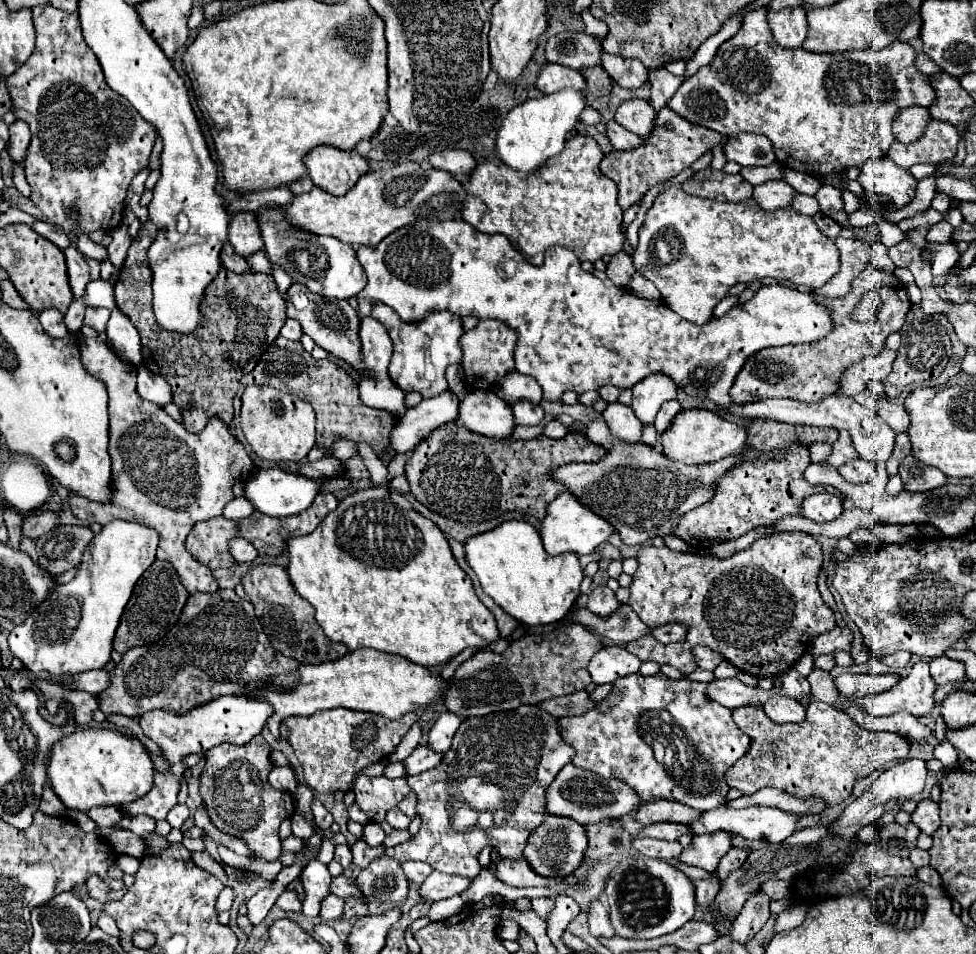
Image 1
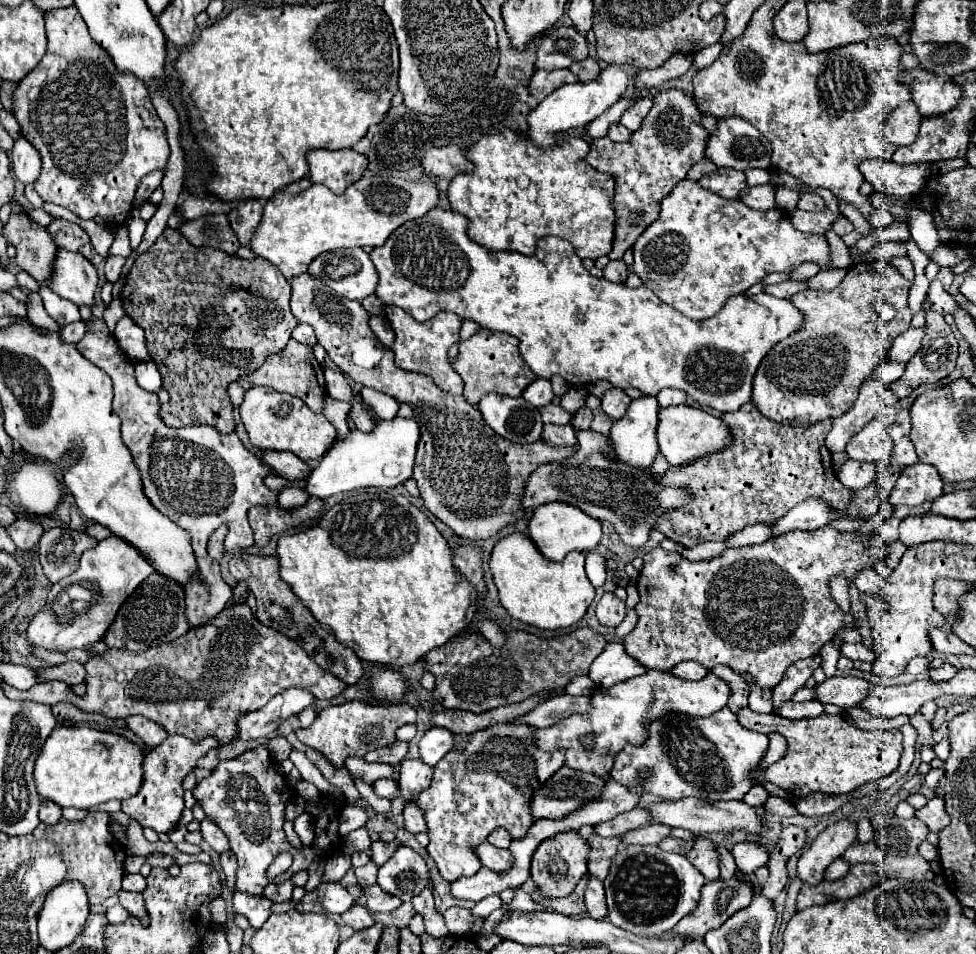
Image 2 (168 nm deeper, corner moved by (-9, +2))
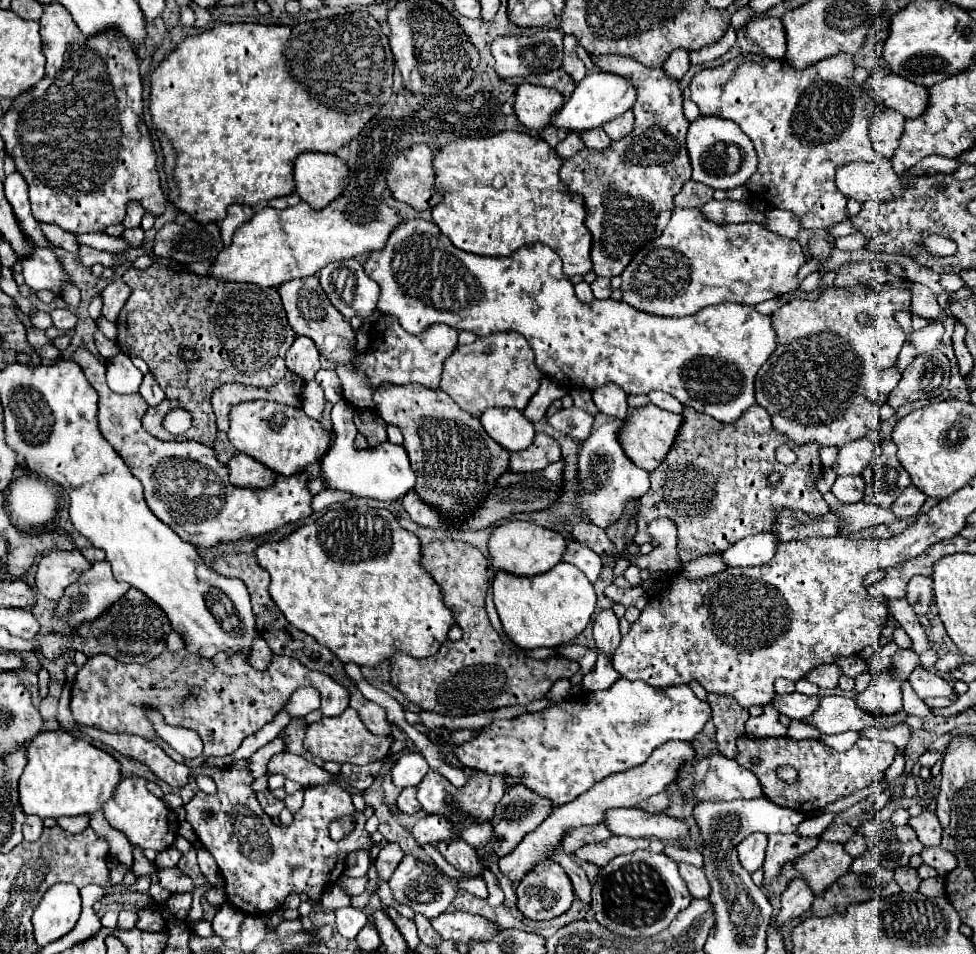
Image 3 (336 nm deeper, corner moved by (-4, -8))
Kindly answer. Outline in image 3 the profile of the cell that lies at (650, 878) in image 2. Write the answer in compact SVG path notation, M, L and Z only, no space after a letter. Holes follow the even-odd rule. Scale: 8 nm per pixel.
M647 849L635 851L629 855L619 855L617 859L611 859L597 877L597 883L593 885L593 899L591 899L591 909L595 911L597 923L607 927L609 931L623 935L623 937L651 937L661 933L663 929L669 927L669 923L675 919L679 911L683 911L691 903L689 891L685 887L685 881L679 875L677 863L669 859L667 855L655 855Z

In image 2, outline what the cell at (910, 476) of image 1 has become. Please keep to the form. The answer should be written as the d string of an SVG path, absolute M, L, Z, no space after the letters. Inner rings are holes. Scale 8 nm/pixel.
M918 461L904 469L902 477L896 481L890 503L894 505L920 505L924 501L934 501L942 495L944 481L932 465Z

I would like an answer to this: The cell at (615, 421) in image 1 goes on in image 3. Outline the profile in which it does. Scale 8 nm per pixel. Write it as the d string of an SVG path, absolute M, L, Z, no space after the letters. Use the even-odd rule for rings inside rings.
M607 383L605 387L597 387L593 391L593 403L597 405L597 409L601 413L617 417L617 419L625 419L629 413L627 393L621 391L621 387L617 387L615 383Z

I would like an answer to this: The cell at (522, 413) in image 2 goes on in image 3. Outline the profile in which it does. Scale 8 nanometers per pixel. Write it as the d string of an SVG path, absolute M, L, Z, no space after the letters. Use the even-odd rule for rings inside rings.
M487 409L481 423L487 435L507 451L519 451L533 443L533 423L517 409Z

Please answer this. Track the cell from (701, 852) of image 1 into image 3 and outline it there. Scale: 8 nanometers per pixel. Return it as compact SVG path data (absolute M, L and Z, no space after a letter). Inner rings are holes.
M679 863L679 873L681 873L681 877L683 877L693 899L705 899L709 895L709 881L699 867Z

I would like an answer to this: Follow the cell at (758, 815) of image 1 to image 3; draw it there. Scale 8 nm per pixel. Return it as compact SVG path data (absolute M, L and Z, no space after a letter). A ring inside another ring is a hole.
M613 809L605 813L603 825L613 835L679 839L687 835L687 825L669 815L651 815L641 809Z

